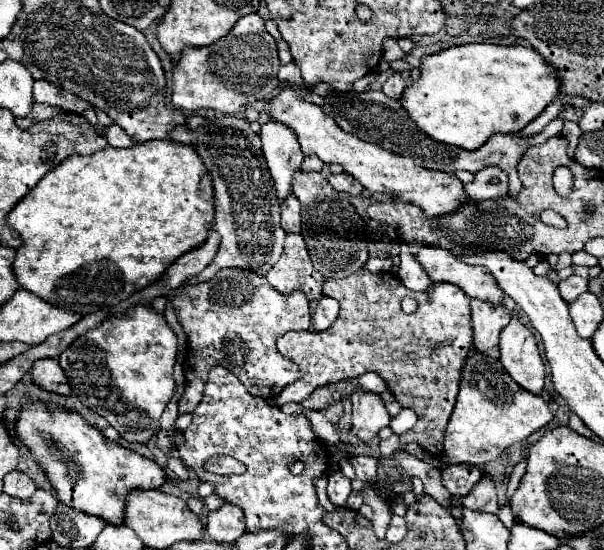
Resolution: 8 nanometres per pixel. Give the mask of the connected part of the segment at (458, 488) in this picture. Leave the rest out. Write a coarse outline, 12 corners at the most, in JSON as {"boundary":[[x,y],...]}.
{"boundary":[[448,465],[442,483],[452,497],[466,497],[482,473]]}

